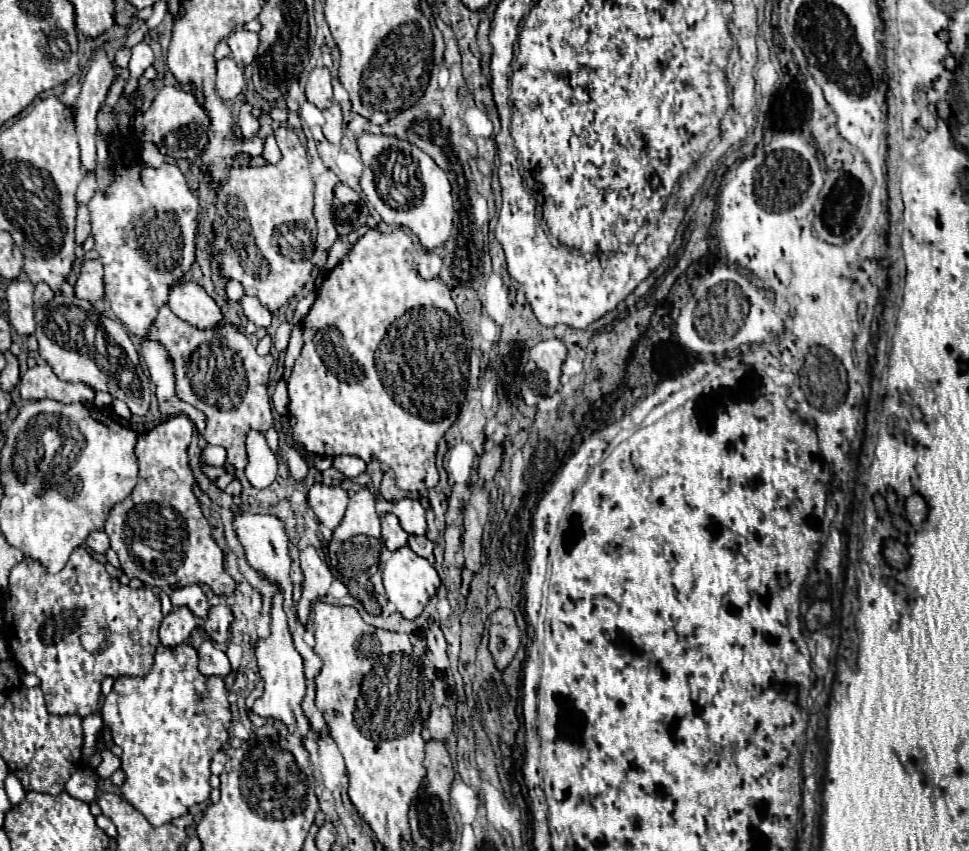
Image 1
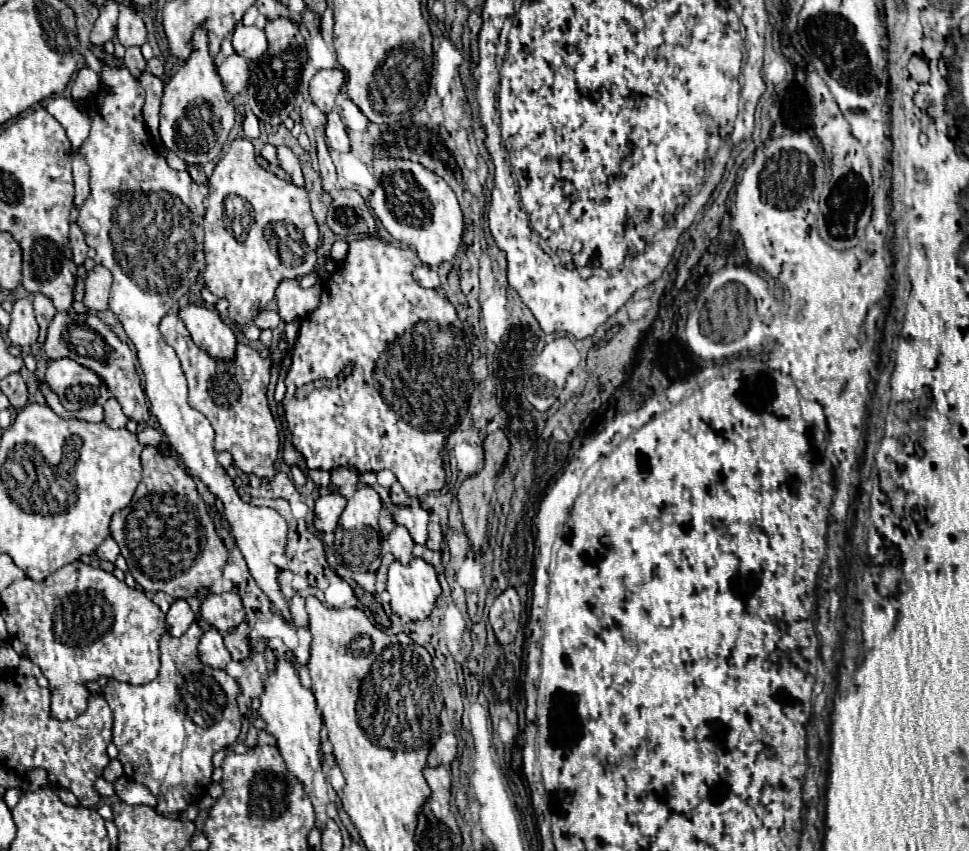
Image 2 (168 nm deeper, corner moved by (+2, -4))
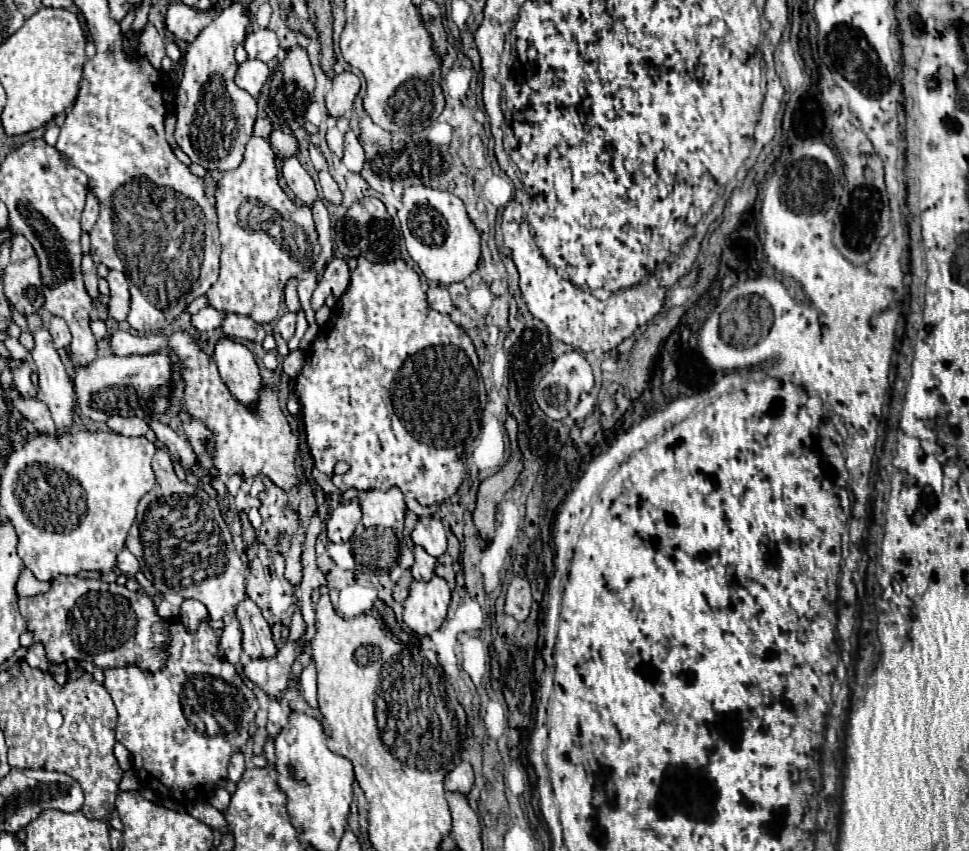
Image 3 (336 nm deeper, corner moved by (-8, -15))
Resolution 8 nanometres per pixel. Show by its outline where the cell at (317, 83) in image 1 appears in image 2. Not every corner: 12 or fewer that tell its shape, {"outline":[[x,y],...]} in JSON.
{"outline":[[322,69],[310,81],[314,105],[330,113],[344,83],[342,69]]}

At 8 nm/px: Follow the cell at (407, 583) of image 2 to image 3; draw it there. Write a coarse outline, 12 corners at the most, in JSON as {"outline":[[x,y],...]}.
{"outline":[[434,574],[412,580],[404,622],[420,636],[444,622],[450,588]]}

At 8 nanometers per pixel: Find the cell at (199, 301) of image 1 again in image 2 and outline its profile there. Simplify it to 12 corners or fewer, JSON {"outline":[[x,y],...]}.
{"outline":[[202,305],[180,309],[194,343],[216,361],[236,355],[236,337]]}

